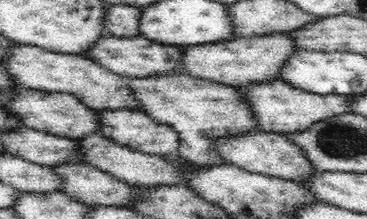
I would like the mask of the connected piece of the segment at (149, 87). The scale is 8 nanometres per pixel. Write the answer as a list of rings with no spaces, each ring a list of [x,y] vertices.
[[[186,72],[164,73],[147,77],[127,77],[127,83],[133,98],[139,102],[140,112],[151,116],[160,124],[167,124],[177,132],[179,136],[177,152],[193,165],[207,167],[229,163],[223,162],[222,157],[215,149],[215,142],[220,137],[231,137],[232,135],[261,129],[253,120],[253,114],[249,109],[247,100],[243,98],[243,94],[234,85],[228,86],[220,82],[193,77]]]

